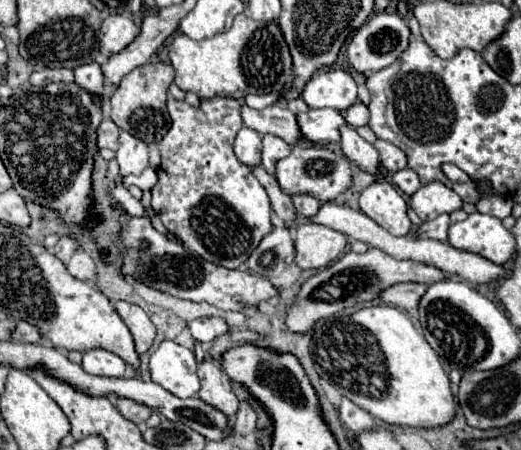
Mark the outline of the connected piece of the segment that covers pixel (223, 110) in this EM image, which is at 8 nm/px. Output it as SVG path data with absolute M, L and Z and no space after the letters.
M172 95L168 97L168 111L172 117L172 127L168 135L160 141L160 169L158 169L158 183L152 189L152 209L162 219L164 227L180 237L180 241L190 249L196 251L202 259L228 267L238 269L246 263L250 253L258 247L262 237L272 231L272 207L268 193L258 183L248 167L244 167L234 151L234 139L238 131L244 127L240 115L242 103L236 99L208 99L200 103L200 109L190 107L186 101L176 101Z

